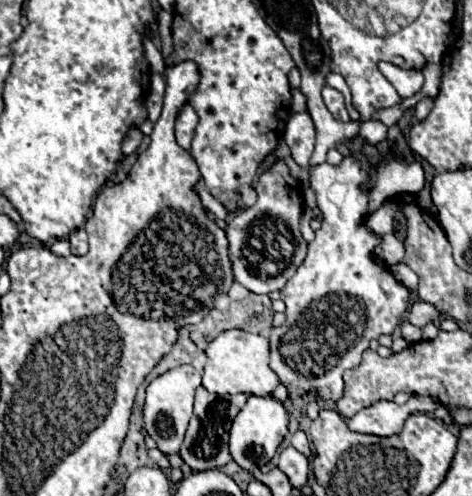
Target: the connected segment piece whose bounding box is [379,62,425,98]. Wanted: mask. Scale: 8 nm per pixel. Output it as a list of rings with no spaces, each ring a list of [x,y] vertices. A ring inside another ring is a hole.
[[[381,62],[379,70],[395,86],[395,90],[399,92],[401,98],[413,96],[425,84],[423,72],[419,72],[419,70],[401,70],[401,68],[397,68],[397,66],[389,64],[389,62]]]

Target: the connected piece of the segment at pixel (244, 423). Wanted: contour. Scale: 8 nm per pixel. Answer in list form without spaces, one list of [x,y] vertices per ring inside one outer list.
[[[249,396],[245,408],[233,420],[233,426],[231,426],[231,432],[229,432],[231,434],[229,448],[231,448],[233,460],[249,472],[259,470],[277,452],[277,446],[287,436],[287,426],[289,426],[289,414],[279,400],[275,400],[271,396],[263,396],[263,398]]]

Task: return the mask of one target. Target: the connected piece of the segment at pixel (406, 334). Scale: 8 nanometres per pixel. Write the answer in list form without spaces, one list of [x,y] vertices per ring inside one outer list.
[[[407,320],[401,324],[401,332],[403,332],[403,338],[407,340],[407,344],[411,346],[411,344],[417,344],[417,342],[421,342],[423,338],[421,338],[421,328],[419,326],[413,326],[413,324],[409,324]]]

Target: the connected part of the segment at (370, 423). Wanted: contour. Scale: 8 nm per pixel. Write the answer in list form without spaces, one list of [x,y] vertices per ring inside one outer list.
[[[413,396],[403,406],[399,406],[395,402],[381,400],[379,404],[373,404],[371,408],[363,408],[363,412],[357,412],[353,418],[349,418],[347,426],[353,432],[361,432],[361,434],[395,436],[401,432],[407,416],[411,416],[413,412],[419,410],[417,406],[437,406],[437,400]]]

